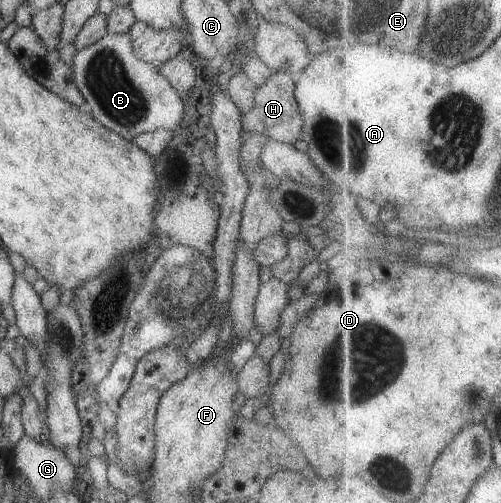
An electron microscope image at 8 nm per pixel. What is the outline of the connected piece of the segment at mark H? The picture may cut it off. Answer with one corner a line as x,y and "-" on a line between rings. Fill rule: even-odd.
272,71
266,83
254,90
253,108
248,113
240,114
242,130
264,134
280,143
293,144
298,140
302,133
302,114
293,94
294,83
288,72

